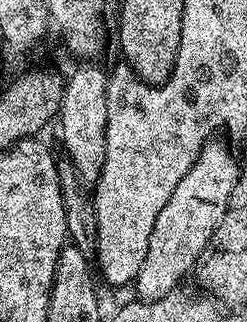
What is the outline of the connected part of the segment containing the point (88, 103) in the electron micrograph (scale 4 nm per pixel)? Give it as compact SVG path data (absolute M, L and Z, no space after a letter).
M82 62L74 73L65 77L62 101L59 104L56 124L62 127L62 144L71 166L78 172L83 185L92 186L98 180L104 160L106 145L106 123L108 122L108 102L106 101L105 71L97 68L97 63Z

